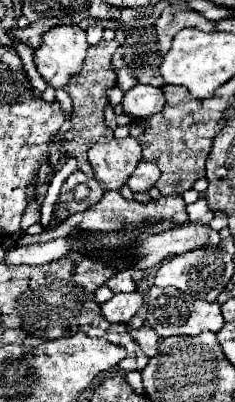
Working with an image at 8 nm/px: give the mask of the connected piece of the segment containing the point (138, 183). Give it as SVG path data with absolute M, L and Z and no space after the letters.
M140 160L140 164L136 166L134 174L128 178L126 184L132 188L132 192L146 192L156 184L158 176L160 176L160 170L154 162Z

